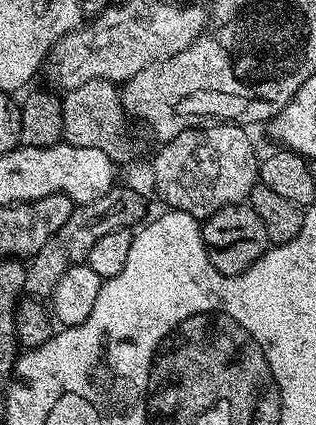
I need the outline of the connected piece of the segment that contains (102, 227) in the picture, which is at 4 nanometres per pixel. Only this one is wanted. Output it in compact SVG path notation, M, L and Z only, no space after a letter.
M114 188L105 196L95 199L86 205L79 205L73 208L67 223L39 247L39 251L28 258L25 266L25 287L24 292L37 299L45 299L52 294L59 279L69 268L85 262L91 251L91 246L99 240L102 235L116 229L127 229L137 227L146 220L145 201L133 189L121 190Z

